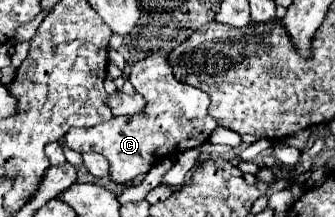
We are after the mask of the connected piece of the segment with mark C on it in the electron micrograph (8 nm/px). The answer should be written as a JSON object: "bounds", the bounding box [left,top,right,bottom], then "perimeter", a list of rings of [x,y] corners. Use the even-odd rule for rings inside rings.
{"bounds":[64,55,218,187],"perimeter":[[[152,55],[134,63],[128,81],[137,93],[144,96],[146,105],[136,115],[112,117],[100,125],[88,129],[70,129],[64,141],[78,153],[100,153],[110,161],[110,181],[122,187],[134,185],[140,175],[146,175],[160,159],[174,157],[186,149],[194,149],[208,141],[212,131],[218,127],[216,119],[208,113],[210,99],[204,91],[176,81],[172,65],[164,55]],[[166,97],[182,97],[166,99]]]}

